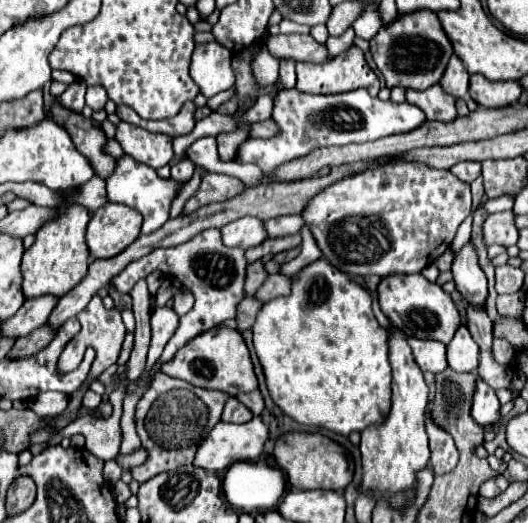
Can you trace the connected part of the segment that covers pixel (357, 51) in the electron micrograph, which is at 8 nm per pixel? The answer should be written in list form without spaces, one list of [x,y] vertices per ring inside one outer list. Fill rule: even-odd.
[[[351,46],[343,54],[327,60],[325,64],[309,64],[309,62],[297,62],[295,64],[297,72],[297,90],[299,92],[309,92],[309,94],[341,94],[357,88],[365,88],[373,98],[379,92],[379,78],[373,74],[373,70],[367,66],[363,50],[357,46]]]

